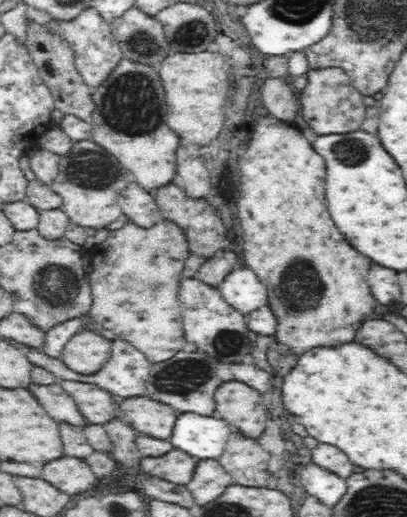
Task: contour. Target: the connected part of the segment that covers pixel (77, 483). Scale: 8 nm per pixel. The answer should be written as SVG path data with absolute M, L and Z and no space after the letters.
M72 456L45 464L41 478L69 497L87 492L97 482L85 459Z

